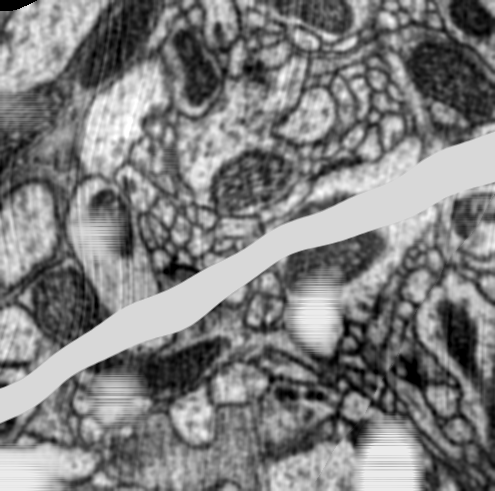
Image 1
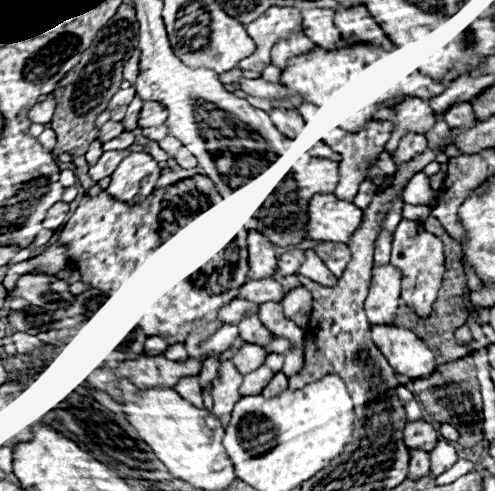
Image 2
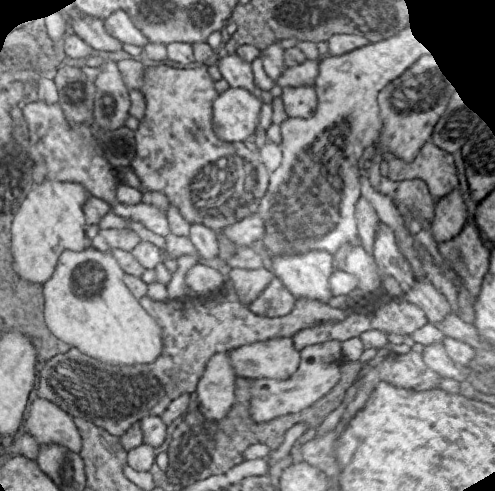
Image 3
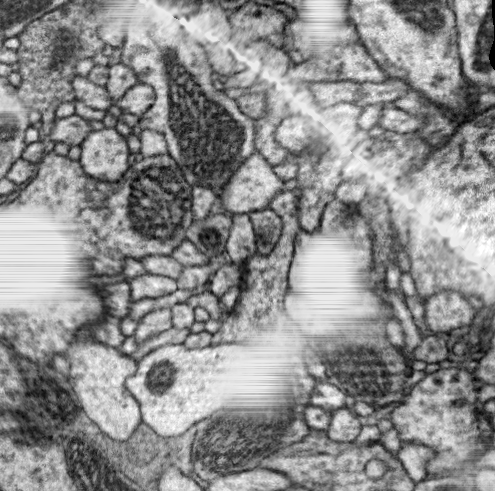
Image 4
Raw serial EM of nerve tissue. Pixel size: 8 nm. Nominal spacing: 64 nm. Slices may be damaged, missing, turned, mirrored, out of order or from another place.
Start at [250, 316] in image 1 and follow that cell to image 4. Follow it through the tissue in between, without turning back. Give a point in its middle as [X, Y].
[242, 239]

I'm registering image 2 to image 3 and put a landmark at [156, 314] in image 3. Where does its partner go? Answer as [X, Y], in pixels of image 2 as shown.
[309, 371]

